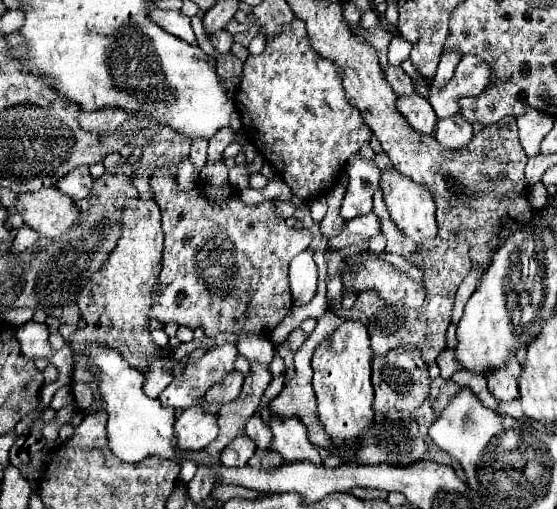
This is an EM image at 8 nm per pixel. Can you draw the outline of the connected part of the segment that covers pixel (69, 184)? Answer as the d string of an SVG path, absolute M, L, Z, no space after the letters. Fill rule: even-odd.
M78 167L78 169L70 171L58 183L58 191L62 191L64 195L70 195L70 199L74 199L74 201L88 197L90 187L92 187L92 177L90 177L88 167Z

